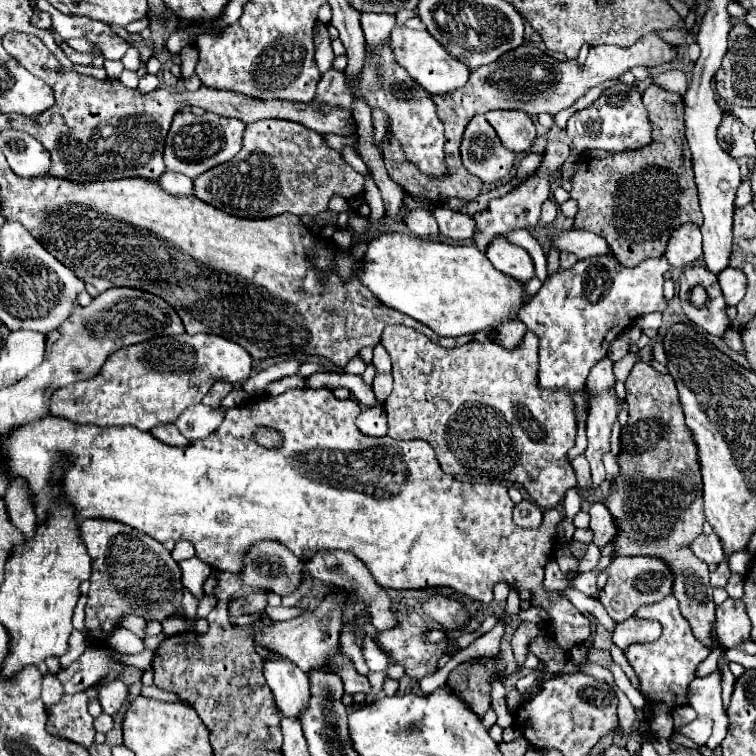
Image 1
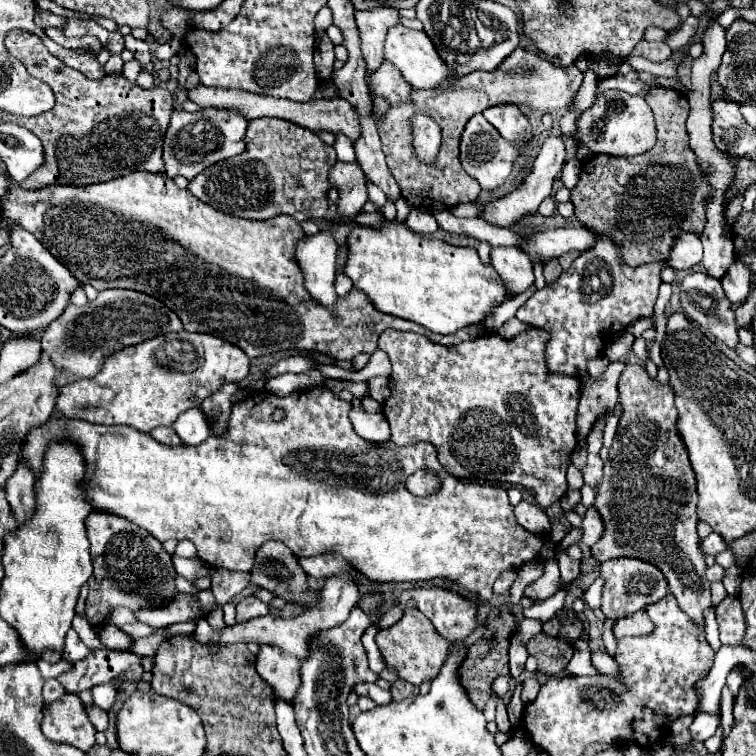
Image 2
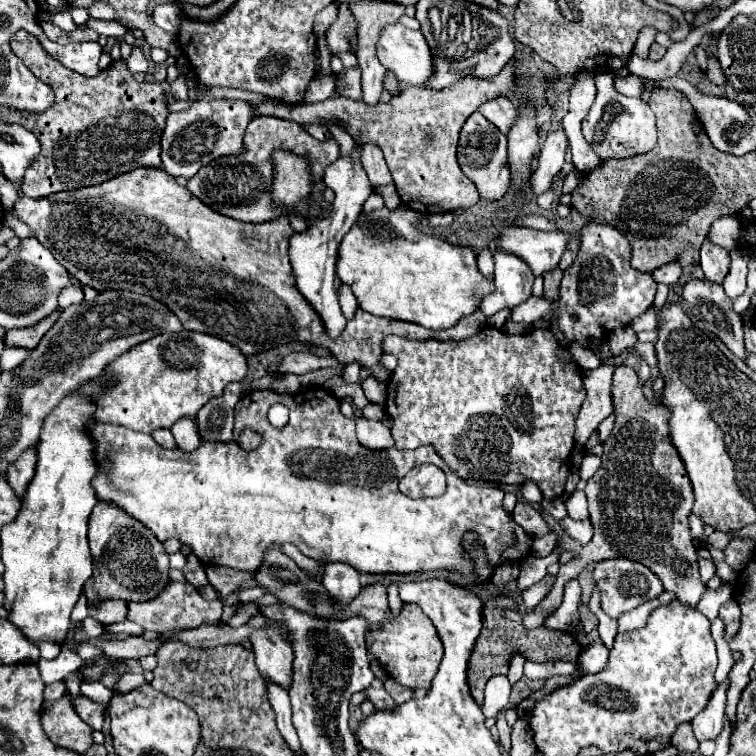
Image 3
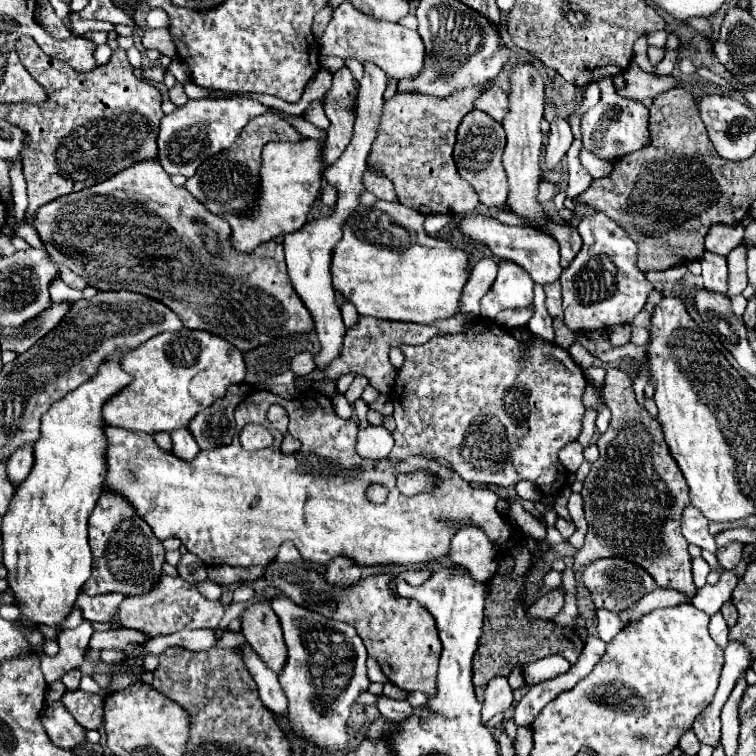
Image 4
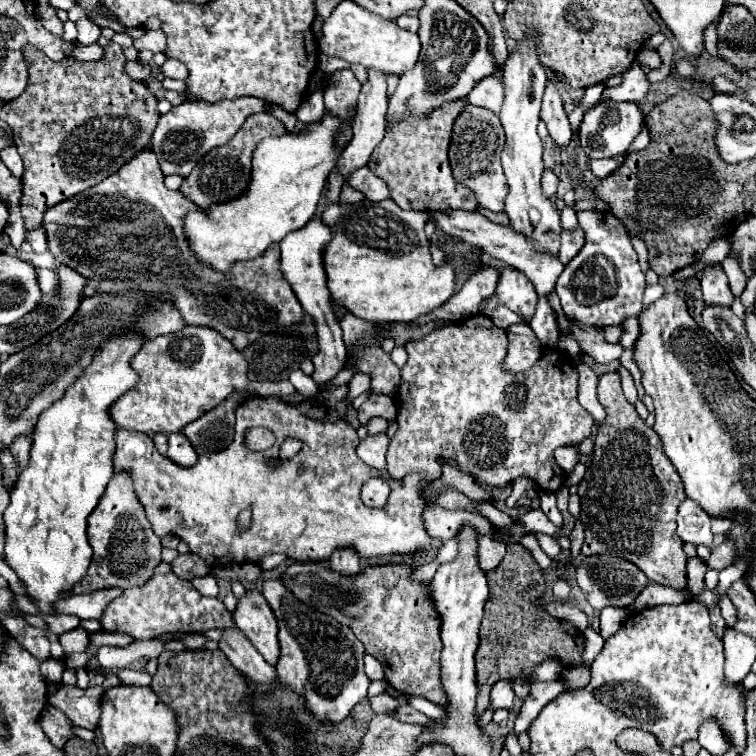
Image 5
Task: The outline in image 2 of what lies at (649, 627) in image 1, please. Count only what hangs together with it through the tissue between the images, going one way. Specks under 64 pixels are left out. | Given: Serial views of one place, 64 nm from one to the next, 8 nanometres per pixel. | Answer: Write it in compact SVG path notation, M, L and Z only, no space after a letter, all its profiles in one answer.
M638 610L632 616L620 618L612 630L614 630L616 640L622 640L626 636L648 636L648 632L652 632L652 628L654 628L654 624L650 622L648 614L644 610Z

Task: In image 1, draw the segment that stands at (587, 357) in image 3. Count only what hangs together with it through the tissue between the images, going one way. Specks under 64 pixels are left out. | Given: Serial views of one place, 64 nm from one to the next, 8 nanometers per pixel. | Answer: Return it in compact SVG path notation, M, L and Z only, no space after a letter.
M610 358L600 360L598 364L594 364L594 368L590 370L588 382L586 382L586 390L590 396L590 412L588 412L588 448L586 448L586 458L590 462L592 468L592 482L598 488L598 484L604 480L604 464L602 464L602 456L610 452L610 434L612 434L612 426L618 422L618 414L620 410L626 406L626 400L620 400L616 394L616 376L612 372L614 362Z

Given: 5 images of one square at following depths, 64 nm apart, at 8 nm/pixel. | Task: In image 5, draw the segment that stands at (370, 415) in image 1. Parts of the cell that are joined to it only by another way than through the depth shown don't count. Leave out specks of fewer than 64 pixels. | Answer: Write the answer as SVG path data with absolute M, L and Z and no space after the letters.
M368 434L356 448L356 454L360 460L364 460L368 466L384 470L386 460L384 454L388 452L390 438L386 434Z

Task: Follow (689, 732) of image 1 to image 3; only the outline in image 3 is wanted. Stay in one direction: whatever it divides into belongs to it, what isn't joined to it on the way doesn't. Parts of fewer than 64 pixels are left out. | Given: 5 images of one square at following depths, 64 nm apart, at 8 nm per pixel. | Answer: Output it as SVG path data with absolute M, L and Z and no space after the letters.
M728 680L714 692L714 696L708 702L708 706L704 708L704 712L700 712L692 720L694 736L698 742L714 740L722 732L722 716L724 716L724 708L726 708L726 688L728 688Z

